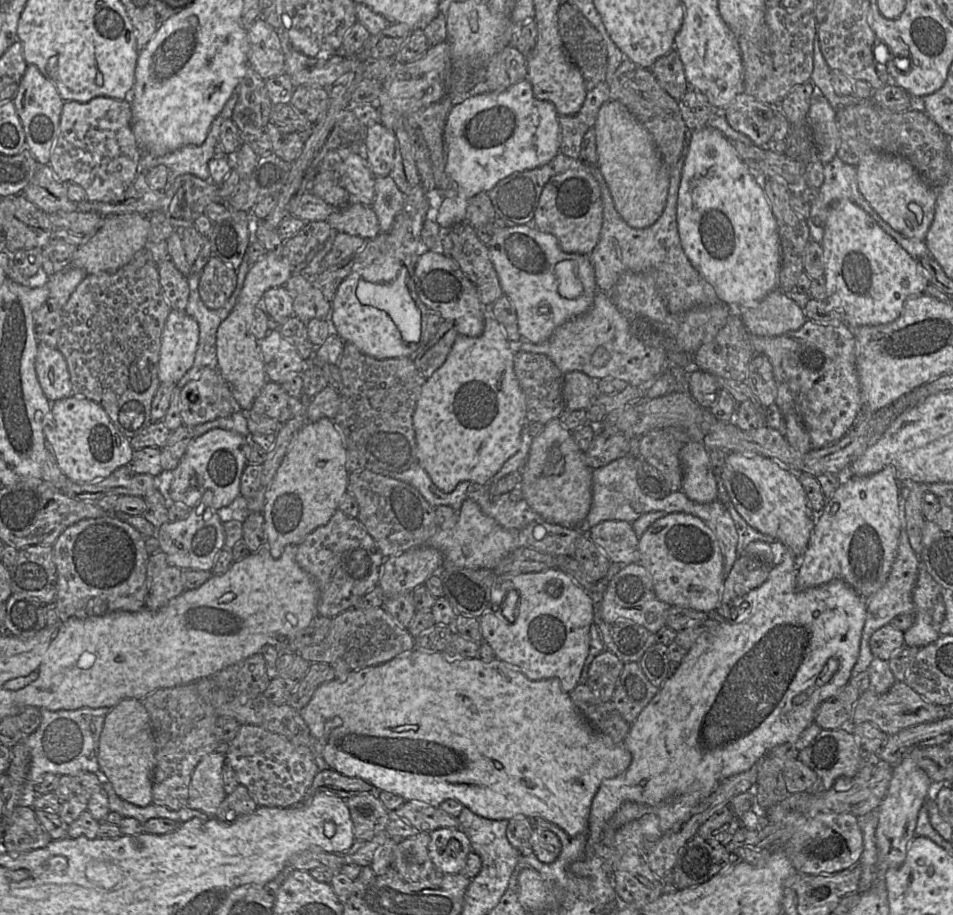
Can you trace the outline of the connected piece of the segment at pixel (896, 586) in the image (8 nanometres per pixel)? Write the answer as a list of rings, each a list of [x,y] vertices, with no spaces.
[[[903,528],[899,537],[897,555],[889,576],[881,589],[867,601],[866,618],[861,635],[859,656],[852,669],[852,676],[868,670],[870,663],[874,659],[869,646],[871,635],[879,628],[888,625],[896,616],[901,614],[913,614],[913,589],[918,578],[919,560],[920,557],[913,551],[908,534]]]

